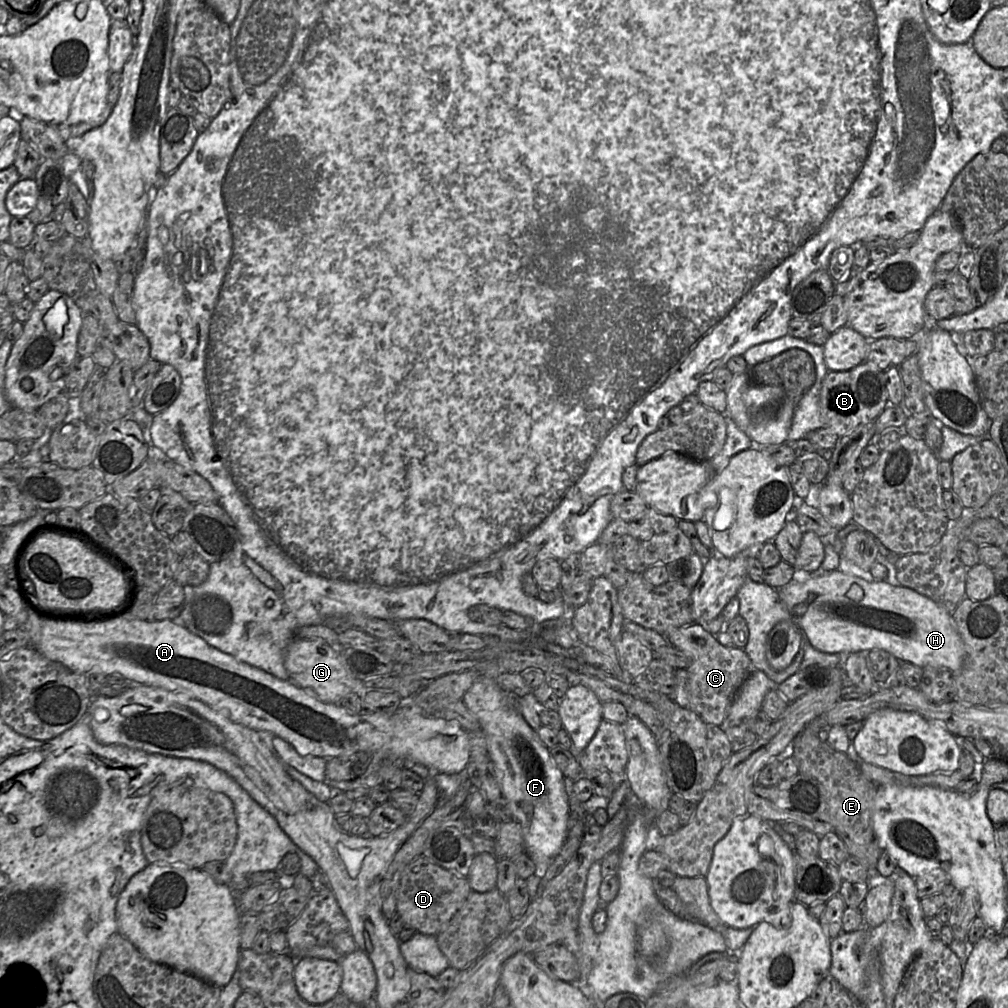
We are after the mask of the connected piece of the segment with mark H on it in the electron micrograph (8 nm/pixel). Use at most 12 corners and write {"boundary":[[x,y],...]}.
{"boundary":[[840,570],[778,589],[819,651],[881,649],[962,665],[951,614],[901,586]]}

